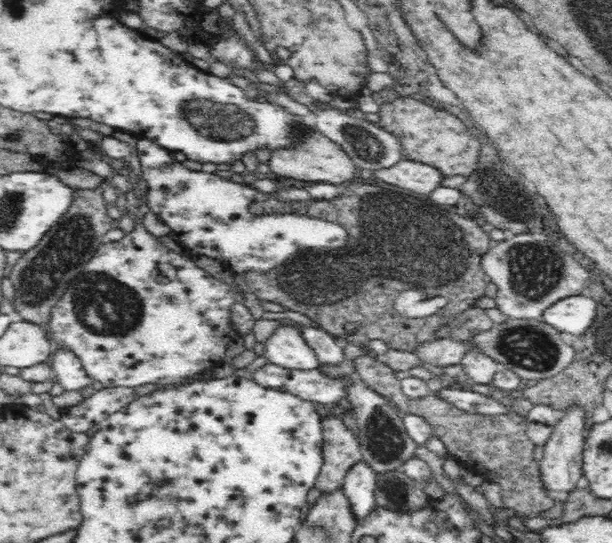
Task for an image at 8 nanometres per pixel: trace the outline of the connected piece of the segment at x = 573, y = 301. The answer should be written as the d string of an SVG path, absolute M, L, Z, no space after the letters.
M576 295L562 299L544 311L544 323L556 331L568 331L574 335L584 333L596 319L596 301Z

